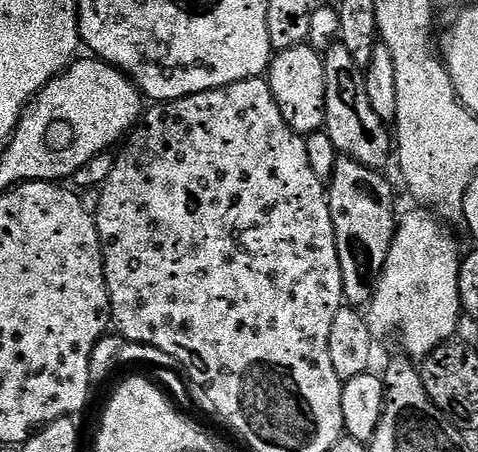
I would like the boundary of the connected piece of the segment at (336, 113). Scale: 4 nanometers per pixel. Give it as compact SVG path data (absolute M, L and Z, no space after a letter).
M334 42L329 49L324 49L325 61L325 127L331 142L336 146L342 157L359 162L368 168L384 169L384 164L391 160L391 132L387 124L375 114L374 107L367 96L365 72L355 62L348 50L340 42Z

